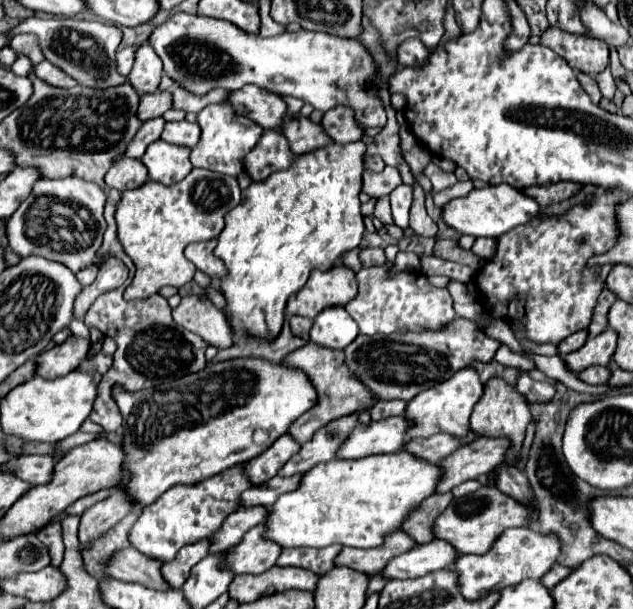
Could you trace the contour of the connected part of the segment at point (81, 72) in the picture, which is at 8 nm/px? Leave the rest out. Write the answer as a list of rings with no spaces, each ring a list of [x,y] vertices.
[[[29,17],[17,27],[17,33],[37,35],[45,59],[49,59],[55,67],[63,69],[67,75],[77,79],[79,85],[103,89],[127,81],[127,77],[115,71],[115,51],[121,43],[121,31],[113,25],[105,25],[99,21],[77,21],[73,17],[63,19]]]

